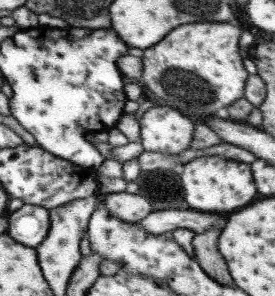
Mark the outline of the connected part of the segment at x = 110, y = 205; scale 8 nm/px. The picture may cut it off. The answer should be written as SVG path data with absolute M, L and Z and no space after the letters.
M125 191L107 194L103 202L110 215L128 223L135 223L145 218L151 211L147 199Z

